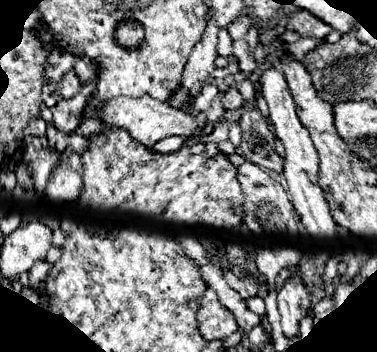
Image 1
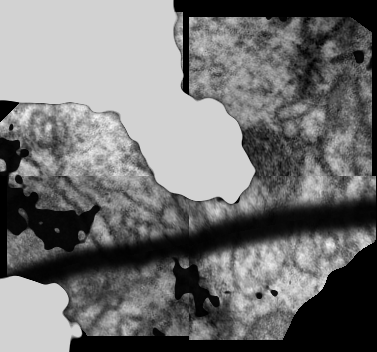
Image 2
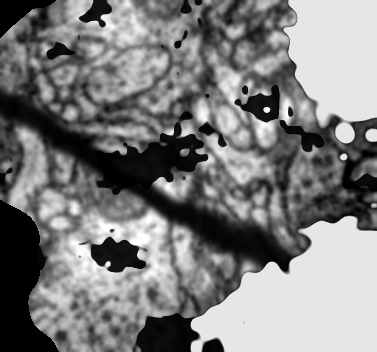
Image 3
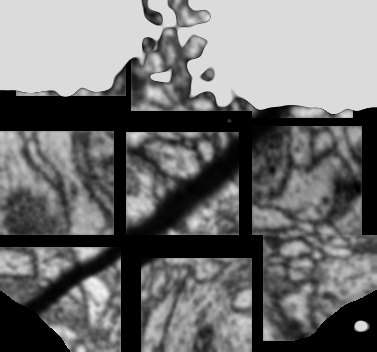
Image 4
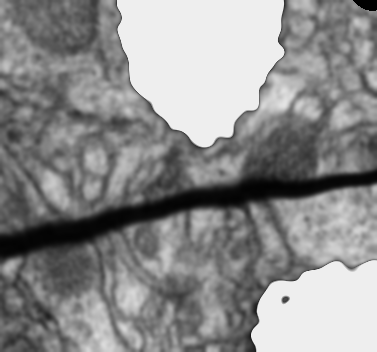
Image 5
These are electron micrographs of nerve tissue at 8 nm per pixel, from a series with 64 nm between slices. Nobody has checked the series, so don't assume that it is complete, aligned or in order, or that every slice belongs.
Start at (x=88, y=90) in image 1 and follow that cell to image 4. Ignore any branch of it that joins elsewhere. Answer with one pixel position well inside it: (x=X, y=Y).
(x=288, y=249)

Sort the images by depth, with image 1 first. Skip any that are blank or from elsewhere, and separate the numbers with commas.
1, 4, 5, 3, 2

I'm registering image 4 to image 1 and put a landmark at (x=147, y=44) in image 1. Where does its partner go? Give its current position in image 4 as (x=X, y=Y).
(x=192, y=333)

